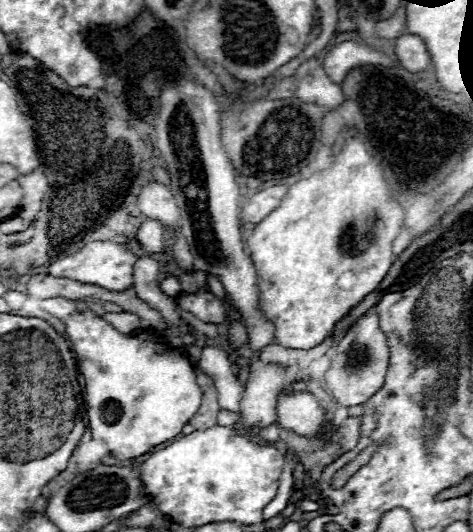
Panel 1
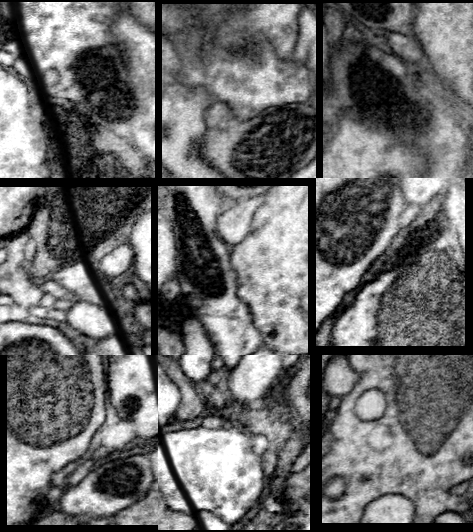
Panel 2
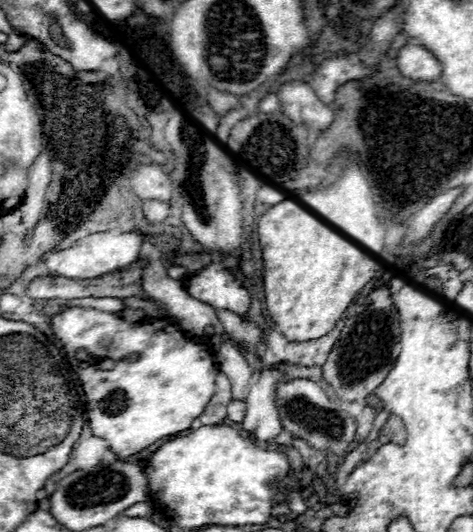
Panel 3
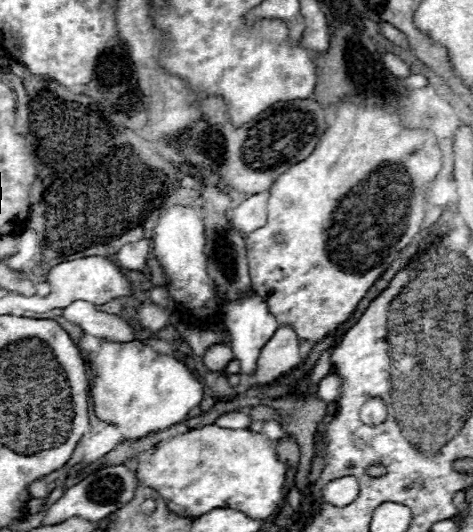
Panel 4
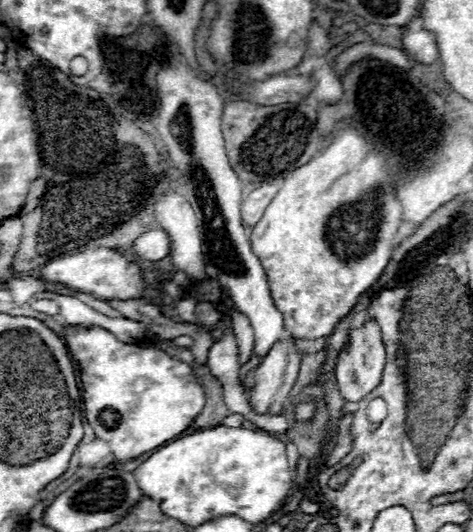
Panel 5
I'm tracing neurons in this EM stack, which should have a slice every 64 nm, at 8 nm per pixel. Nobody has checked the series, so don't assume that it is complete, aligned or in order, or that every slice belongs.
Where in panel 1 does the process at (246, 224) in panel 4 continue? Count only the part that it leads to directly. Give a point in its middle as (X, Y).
(254, 210)

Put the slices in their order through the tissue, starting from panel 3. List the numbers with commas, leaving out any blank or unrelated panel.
3, 1, 5, 2, 4

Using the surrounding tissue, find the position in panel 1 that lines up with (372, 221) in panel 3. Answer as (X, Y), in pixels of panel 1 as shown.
(379, 212)

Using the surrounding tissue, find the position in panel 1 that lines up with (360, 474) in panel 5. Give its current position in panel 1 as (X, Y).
(359, 472)

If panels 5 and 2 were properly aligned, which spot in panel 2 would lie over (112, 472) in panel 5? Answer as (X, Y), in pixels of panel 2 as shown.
(129, 458)

